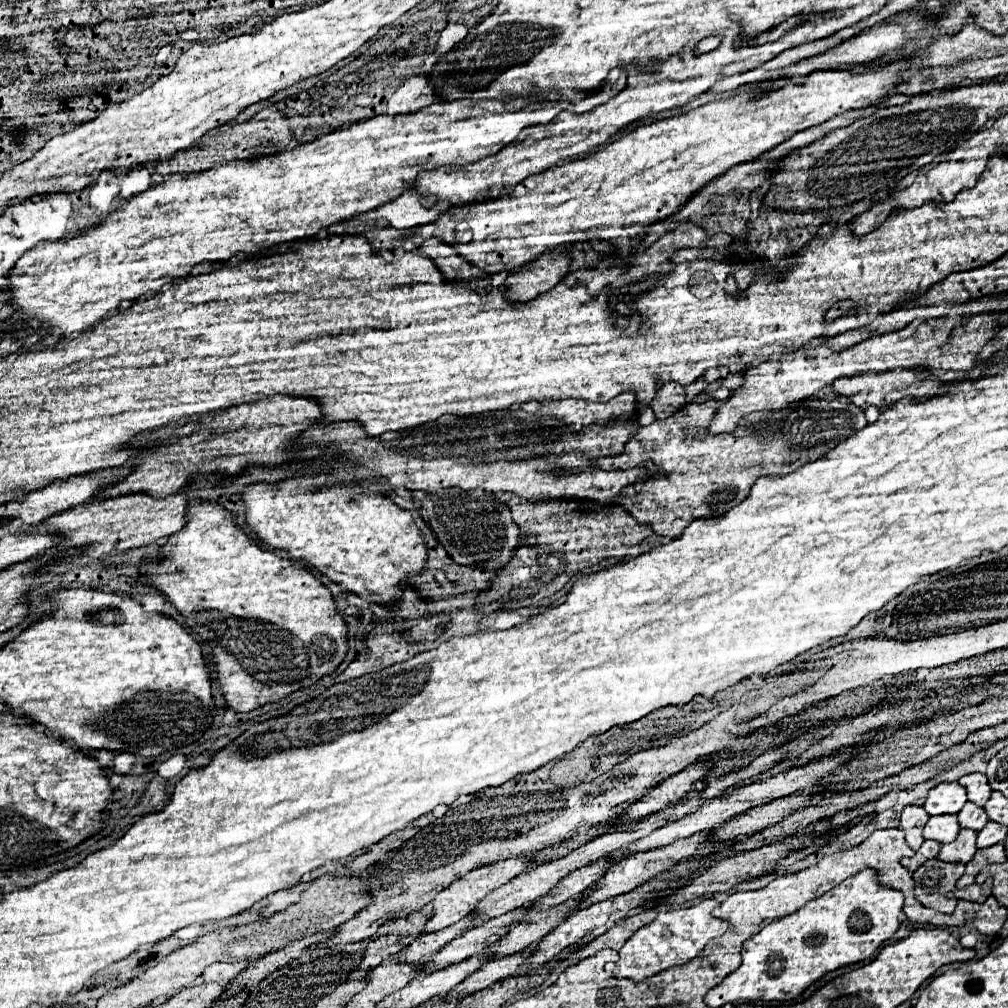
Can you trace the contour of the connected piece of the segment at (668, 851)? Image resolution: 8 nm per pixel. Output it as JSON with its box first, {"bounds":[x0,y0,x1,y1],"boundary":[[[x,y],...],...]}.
{"bounds":[580,830,712,908],"boundary":[[[702,830],[700,834],[694,834],[692,838],[682,838],[682,840],[676,840],[668,846],[660,846],[656,850],[646,850],[646,852],[638,852],[638,854],[632,854],[628,858],[624,858],[622,862],[616,862],[606,874],[604,878],[594,886],[590,888],[588,892],[588,898],[584,898],[584,902],[580,904],[580,908],[588,908],[596,902],[602,902],[602,900],[608,900],[608,898],[614,898],[618,894],[626,894],[626,892],[632,892],[636,886],[656,878],[658,874],[662,874],[664,870],[670,870],[672,866],[676,866],[676,862],[682,862],[682,860],[688,860],[696,854],[696,850],[708,842],[708,834],[712,834],[712,830]]]}

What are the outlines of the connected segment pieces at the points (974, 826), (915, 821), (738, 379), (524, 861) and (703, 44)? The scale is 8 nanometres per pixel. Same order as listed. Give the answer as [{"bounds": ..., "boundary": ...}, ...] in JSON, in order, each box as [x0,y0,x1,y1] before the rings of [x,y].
[{"bounds":[958,802,988,830],"boundary":[[[966,802],[966,806],[958,812],[958,822],[962,828],[970,828],[970,830],[982,830],[984,824],[988,822],[988,816],[982,808],[978,808],[972,802]]]},{"bounds":[900,806,928,852],"boundary":[[[906,806],[902,810],[902,816],[900,816],[900,828],[904,830],[906,834],[906,842],[908,846],[916,852],[922,842],[924,842],[924,836],[922,836],[922,828],[926,826],[928,822],[928,812],[922,808],[922,806]]]},{"bounds":[720,372,744,390],"boundary":[[[730,372],[726,378],[720,378],[720,384],[724,384],[728,390],[738,390],[744,382],[744,374],[742,372]]]},{"bounds":[424,854,534,932],"boundary":[[[534,854],[532,856],[518,856],[518,858],[508,858],[508,860],[502,860],[502,862],[496,862],[496,864],[488,864],[488,866],[480,866],[472,872],[468,872],[464,878],[456,880],[454,884],[450,884],[446,890],[442,890],[436,898],[434,898],[434,916],[426,922],[424,926],[424,932],[438,932],[438,930],[444,930],[452,924],[456,924],[458,920],[462,920],[464,916],[468,916],[470,912],[476,910],[478,902],[482,898],[486,898],[490,892],[494,892],[496,888],[504,886],[506,882],[510,882],[512,878],[516,878],[518,874],[522,874],[524,870],[528,870],[532,866],[532,860],[534,860]]]},{"bounds":[694,36,718,56],"boundary":[[[718,36],[706,37],[698,43],[698,46],[696,46],[696,50],[694,50],[694,54],[698,56],[698,54],[704,54],[704,52],[710,52],[717,48],[718,45]]]}]

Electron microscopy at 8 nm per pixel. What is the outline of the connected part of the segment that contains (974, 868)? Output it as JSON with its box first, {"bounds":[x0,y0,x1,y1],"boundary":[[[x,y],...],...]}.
{"bounds":[958,844,1006,888],"boundary":[[[996,844],[996,846],[990,846],[990,848],[984,848],[984,850],[978,850],[972,858],[972,862],[966,864],[966,872],[964,876],[958,880],[958,888],[966,888],[970,884],[974,884],[976,880],[976,874],[986,866],[986,864],[1000,864],[1000,862],[1006,862],[1006,854],[1004,854],[1004,846],[1002,844]]]}

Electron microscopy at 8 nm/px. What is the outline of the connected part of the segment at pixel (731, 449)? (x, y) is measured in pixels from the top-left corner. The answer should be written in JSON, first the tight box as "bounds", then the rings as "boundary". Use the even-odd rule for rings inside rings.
{"bounds":[596,400,866,538],"boundary":[[[722,400],[686,404],[670,418],[642,426],[638,434],[628,440],[620,456],[600,458],[596,462],[602,470],[626,470],[636,466],[650,470],[650,478],[644,480],[638,496],[622,500],[622,506],[634,520],[648,524],[660,536],[678,538],[692,520],[722,516],[748,496],[748,488],[752,488],[756,478],[796,472],[802,464],[814,462],[836,442],[842,442],[866,426],[864,412],[850,402],[804,400],[788,404],[782,410],[756,412],[750,416],[750,424],[740,422],[738,430],[730,434],[710,436],[708,426],[722,404]],[[660,468],[664,470],[662,478]],[[652,472],[658,472],[658,476],[652,476]]]}

